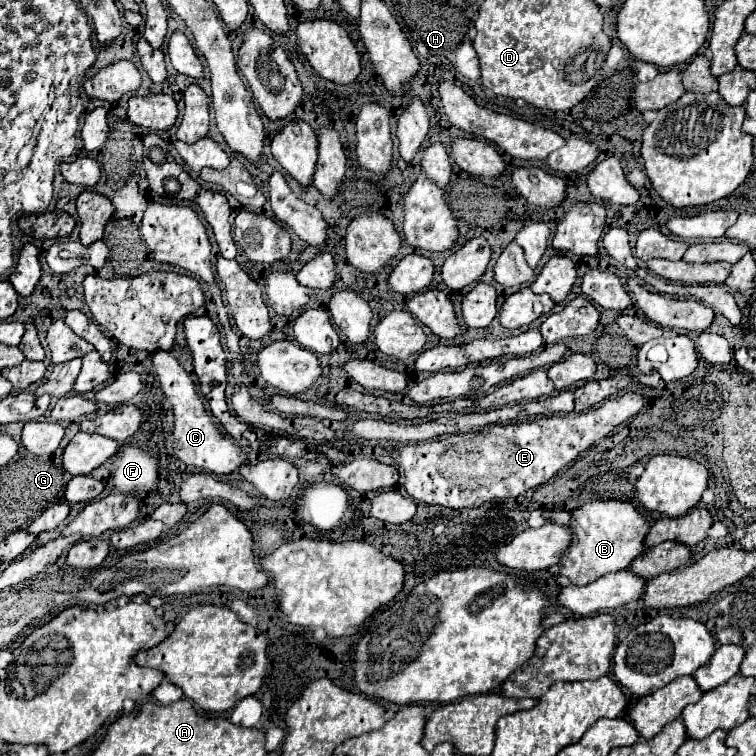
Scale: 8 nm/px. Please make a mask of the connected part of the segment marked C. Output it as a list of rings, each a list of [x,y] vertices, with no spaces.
[[[165,350],[153,352],[153,366],[155,366],[157,378],[161,382],[163,394],[165,394],[167,402],[173,408],[173,416],[175,416],[173,448],[175,448],[177,458],[181,462],[185,462],[187,466],[195,466],[199,470],[213,472],[213,474],[229,474],[235,468],[239,468],[241,464],[245,464],[247,462],[247,454],[239,446],[235,446],[231,438],[223,436],[223,432],[209,418],[201,398],[195,392],[193,380],[185,372],[185,368],[171,356],[171,352],[165,352]]]

